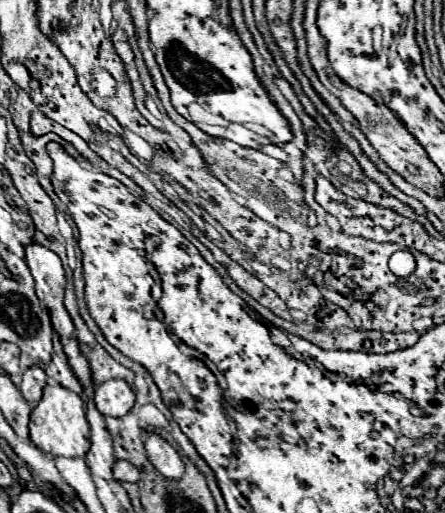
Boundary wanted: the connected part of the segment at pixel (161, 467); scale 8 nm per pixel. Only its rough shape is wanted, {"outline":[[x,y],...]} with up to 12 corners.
{"outline":[[159,434],[145,440],[147,458],[167,480],[179,480],[185,466]]}

